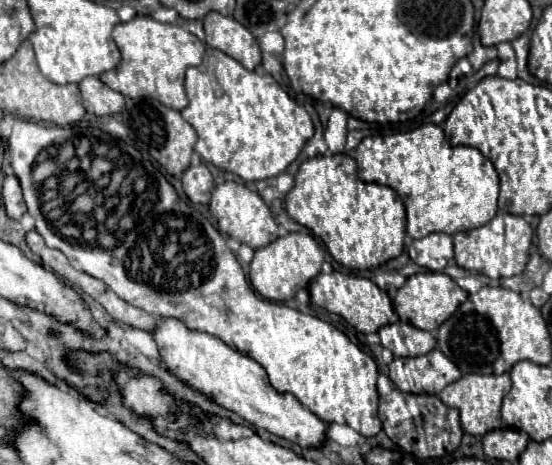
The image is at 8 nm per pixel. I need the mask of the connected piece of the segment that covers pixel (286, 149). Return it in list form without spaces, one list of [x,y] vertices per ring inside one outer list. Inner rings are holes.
[[[207,48],[205,58],[199,66],[187,70],[185,90],[189,98],[189,106],[181,110],[181,116],[195,128],[197,144],[195,152],[205,160],[223,168],[231,174],[241,176],[247,182],[257,182],[265,178],[273,178],[299,156],[305,142],[313,136],[313,122],[307,110],[300,106],[289,94],[275,82],[271,74],[259,74],[243,68],[237,60],[229,58],[221,50]]]

